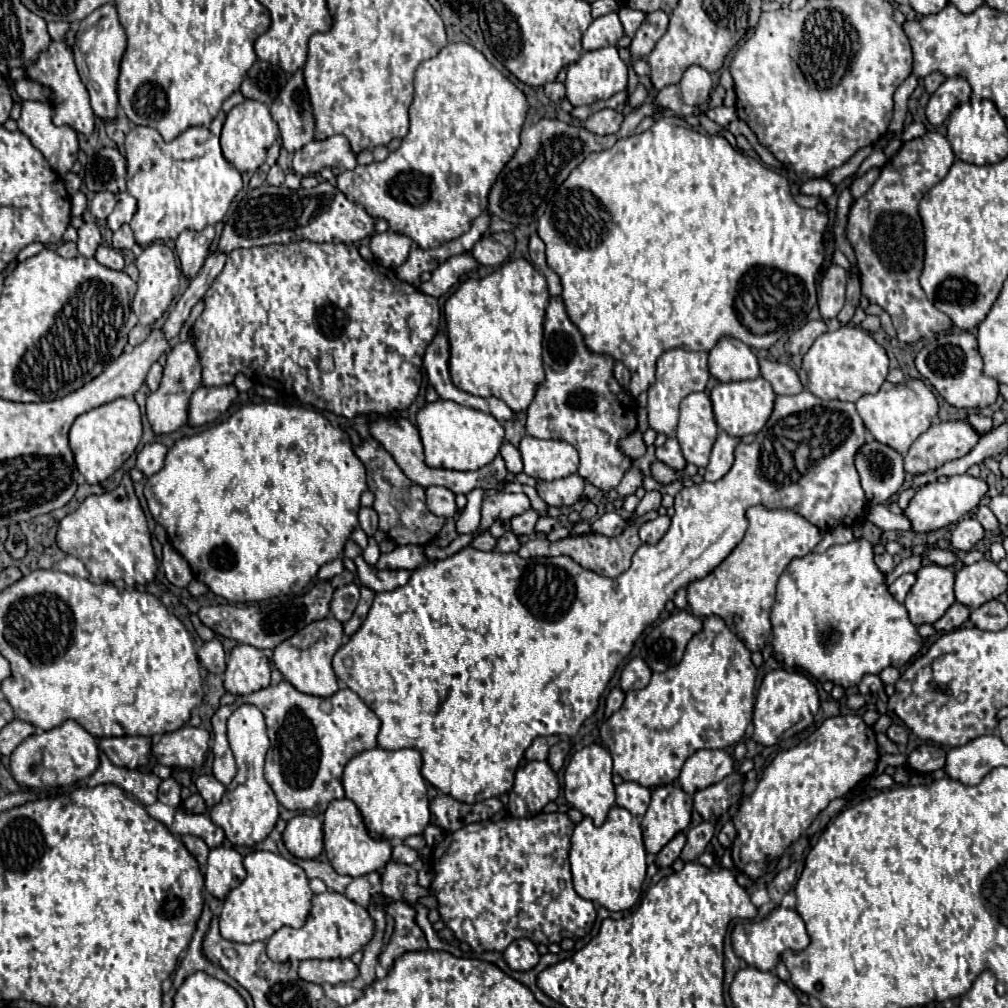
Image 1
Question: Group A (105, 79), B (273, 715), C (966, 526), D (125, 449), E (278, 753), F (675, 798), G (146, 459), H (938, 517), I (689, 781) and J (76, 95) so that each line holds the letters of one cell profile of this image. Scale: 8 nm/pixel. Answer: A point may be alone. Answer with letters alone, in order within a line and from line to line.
A
B E
C
D
F
G
H
I
J

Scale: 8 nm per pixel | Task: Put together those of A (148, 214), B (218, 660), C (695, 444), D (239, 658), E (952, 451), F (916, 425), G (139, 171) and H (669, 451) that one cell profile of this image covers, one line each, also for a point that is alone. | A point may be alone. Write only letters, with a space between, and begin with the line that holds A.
A G
B
C
D
E
F
H

